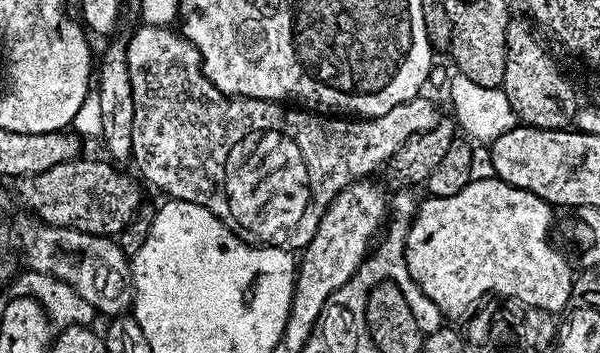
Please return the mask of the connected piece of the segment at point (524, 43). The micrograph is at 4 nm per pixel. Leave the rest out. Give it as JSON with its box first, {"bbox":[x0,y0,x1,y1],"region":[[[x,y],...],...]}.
{"bbox":[502,20,575,129],"region":[[[508,20],[502,91],[522,124],[532,125],[535,129],[566,129],[575,120],[575,89],[559,70],[558,63],[547,54],[546,47],[531,34],[532,22],[527,21]]]}

